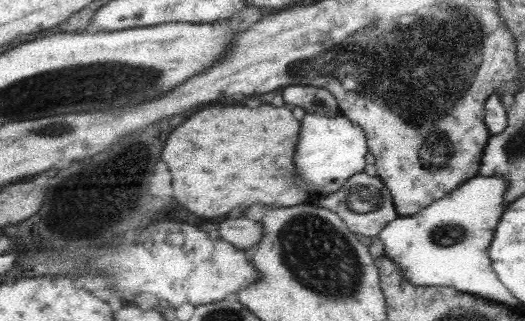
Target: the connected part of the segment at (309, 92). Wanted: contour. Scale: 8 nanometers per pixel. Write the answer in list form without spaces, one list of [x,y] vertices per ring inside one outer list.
[[[291,85],[283,91],[283,101],[307,113],[331,117],[340,113],[336,99],[326,89],[313,86]]]

